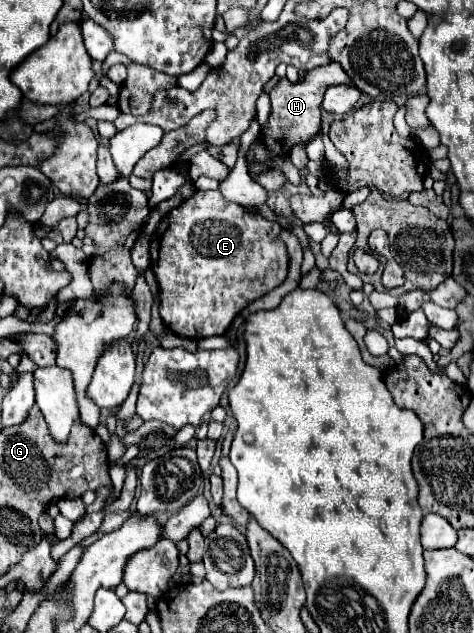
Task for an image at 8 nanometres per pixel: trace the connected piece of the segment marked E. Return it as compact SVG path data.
M195 191L193 197L167 213L151 235L151 269L159 281L159 313L167 329L191 339L225 335L237 313L285 281L289 257L283 241L277 237L279 231L279 223L249 213L237 203L227 203L219 191Z

